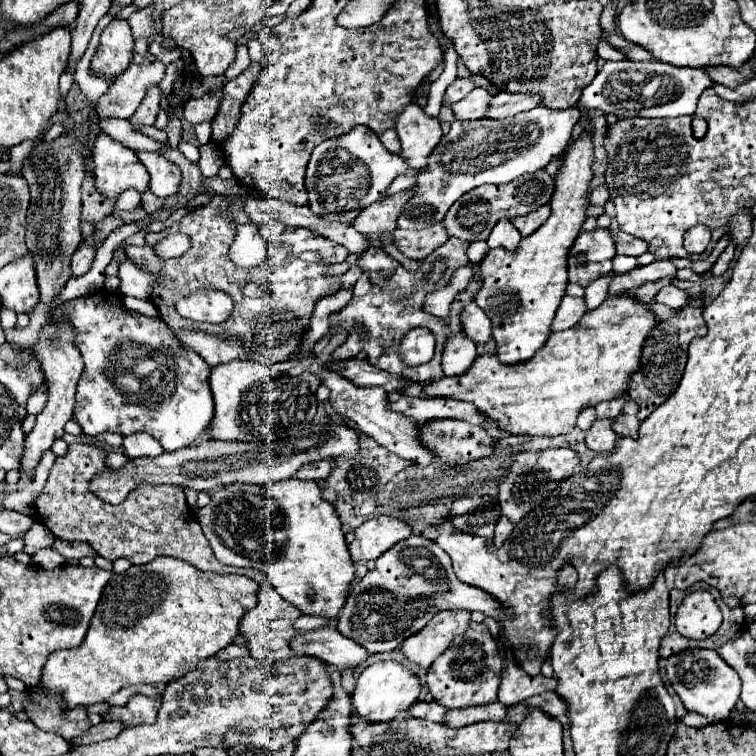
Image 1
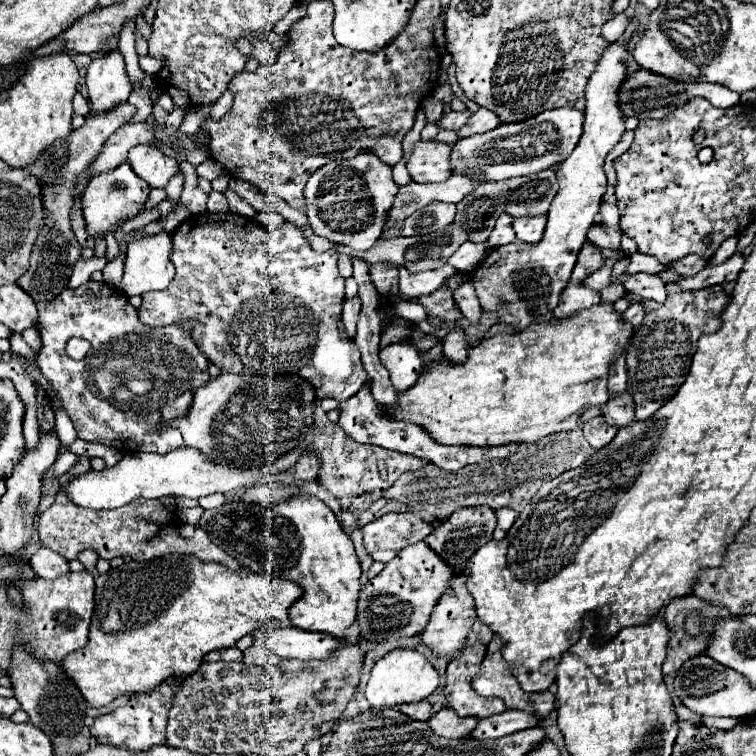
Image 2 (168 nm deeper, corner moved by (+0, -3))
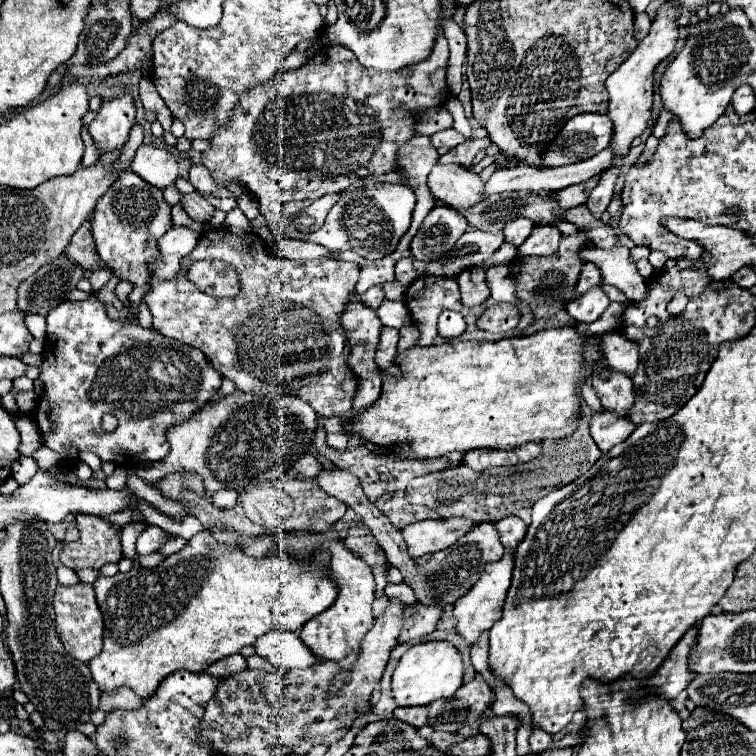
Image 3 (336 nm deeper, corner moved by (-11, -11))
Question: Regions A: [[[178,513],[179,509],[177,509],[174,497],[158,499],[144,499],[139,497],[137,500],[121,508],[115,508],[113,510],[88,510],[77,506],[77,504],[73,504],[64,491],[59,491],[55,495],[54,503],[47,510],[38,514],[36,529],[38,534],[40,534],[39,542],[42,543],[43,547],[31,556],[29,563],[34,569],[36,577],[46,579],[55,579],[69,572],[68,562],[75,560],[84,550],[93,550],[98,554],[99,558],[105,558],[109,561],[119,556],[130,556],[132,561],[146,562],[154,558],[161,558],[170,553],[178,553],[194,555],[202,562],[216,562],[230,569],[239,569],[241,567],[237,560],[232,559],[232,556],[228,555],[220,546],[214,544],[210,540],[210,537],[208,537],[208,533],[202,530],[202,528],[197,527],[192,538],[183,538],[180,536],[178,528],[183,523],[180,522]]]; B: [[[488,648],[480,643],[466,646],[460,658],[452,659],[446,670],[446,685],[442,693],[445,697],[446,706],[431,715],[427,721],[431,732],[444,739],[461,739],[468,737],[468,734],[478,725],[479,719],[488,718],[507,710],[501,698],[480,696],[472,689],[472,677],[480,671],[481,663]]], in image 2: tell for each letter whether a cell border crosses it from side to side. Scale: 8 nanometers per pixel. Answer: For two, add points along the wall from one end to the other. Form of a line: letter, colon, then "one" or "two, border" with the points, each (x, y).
A: two, border (43, 547), (52, 549), (68, 561)
B: two, border (445, 706), (461, 716), (472, 715), (479, 718)

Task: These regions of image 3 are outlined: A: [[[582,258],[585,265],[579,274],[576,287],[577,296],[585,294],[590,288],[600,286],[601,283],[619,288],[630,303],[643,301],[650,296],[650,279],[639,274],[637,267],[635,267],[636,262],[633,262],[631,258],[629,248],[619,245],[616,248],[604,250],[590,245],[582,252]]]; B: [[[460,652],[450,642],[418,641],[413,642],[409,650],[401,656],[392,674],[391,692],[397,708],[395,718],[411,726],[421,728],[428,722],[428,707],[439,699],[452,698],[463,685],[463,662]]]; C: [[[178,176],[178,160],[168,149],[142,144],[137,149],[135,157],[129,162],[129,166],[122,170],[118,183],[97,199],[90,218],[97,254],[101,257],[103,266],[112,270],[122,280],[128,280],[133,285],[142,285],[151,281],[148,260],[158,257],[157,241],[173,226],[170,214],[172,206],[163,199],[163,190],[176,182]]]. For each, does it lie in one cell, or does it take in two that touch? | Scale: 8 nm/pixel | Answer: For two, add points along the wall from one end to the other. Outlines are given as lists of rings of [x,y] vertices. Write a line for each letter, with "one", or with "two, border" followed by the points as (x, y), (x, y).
A: two, border (585, 262), (589, 261), (598, 268), (603, 282)
B: two, border (398, 707), (417, 705), (427, 707)
C: two, border (128, 166), (141, 178), (162, 190)

